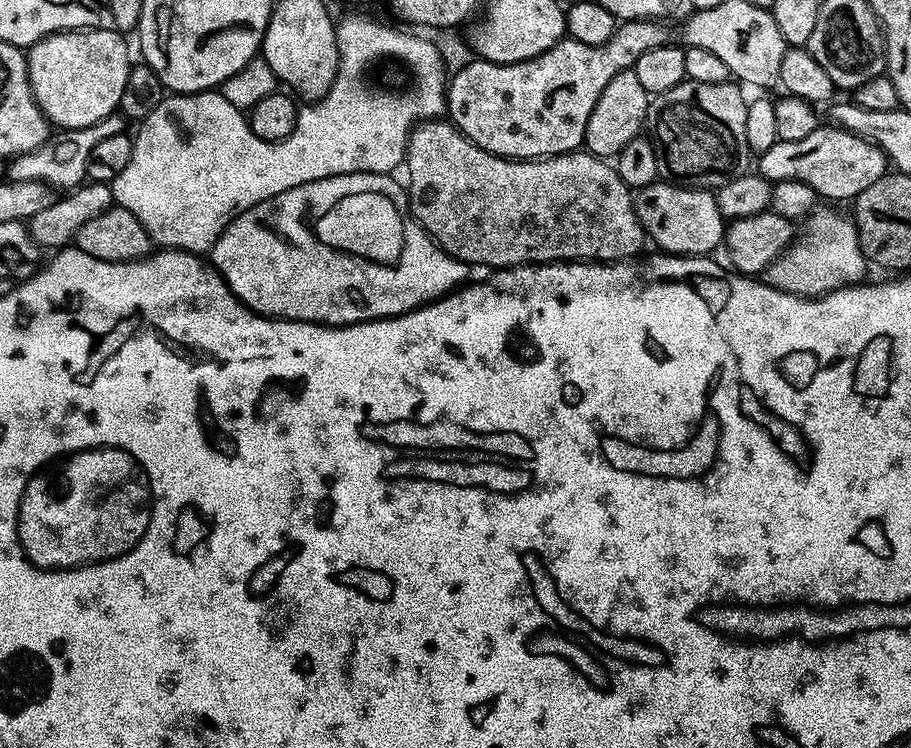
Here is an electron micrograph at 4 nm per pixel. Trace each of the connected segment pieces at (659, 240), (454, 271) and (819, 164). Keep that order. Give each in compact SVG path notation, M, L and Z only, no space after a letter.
M655 182L639 189L635 197L636 215L644 227L647 239L657 244L657 249L674 256L706 256L715 253L716 247L724 244L726 218L720 212L715 195L711 191L698 188L681 188L678 184Z
M355 172L318 181L314 186L316 197L312 200L312 212L316 215L316 224L295 224L292 221L299 218L300 208L306 207L308 200L306 197L300 196L304 195L301 189L286 190L282 194L278 194L275 200L262 202L251 208L249 212L243 212L237 220L233 220L232 225L225 230L215 246L211 248L210 263L223 276L225 282L231 286L232 292L257 316L271 316L278 320L305 320L311 324L333 326L361 324L364 320L385 320L387 316L401 316L416 308L431 304L433 300L438 300L440 297L448 295L449 292L455 292L461 286L467 285L473 279L473 265L450 255L428 235L427 230L421 226L416 215L412 213L412 202L408 198L405 185L401 181L399 184L398 181L392 179L396 178L383 172Z
M821 126L799 142L777 140L770 150L759 153L759 175L766 180L797 180L809 184L820 198L855 201L885 176L890 161L877 144L863 140L839 126Z

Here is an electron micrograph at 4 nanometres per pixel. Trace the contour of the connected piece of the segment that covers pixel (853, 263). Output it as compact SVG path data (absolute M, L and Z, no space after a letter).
M820 210L807 224L808 237L804 244L793 243L788 251L769 266L766 273L767 283L795 296L815 298L846 288L850 284L861 283L867 277L864 275L868 272L870 260L860 242L860 230L851 215L843 216L840 212Z

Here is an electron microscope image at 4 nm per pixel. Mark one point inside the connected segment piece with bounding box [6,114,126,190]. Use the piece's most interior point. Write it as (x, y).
(61, 162)

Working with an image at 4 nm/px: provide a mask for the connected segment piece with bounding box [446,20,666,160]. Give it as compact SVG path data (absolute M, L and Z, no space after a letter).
M625 20L616 33L598 46L586 46L571 38L559 40L541 56L530 58L517 64L492 64L488 60L473 59L473 64L451 73L446 95L448 97L447 115L456 129L467 136L482 150L509 160L538 160L550 156L565 156L567 152L577 151L583 145L586 122L602 94L606 82L614 74L635 69L638 58L654 46L665 43L663 23L655 20Z

